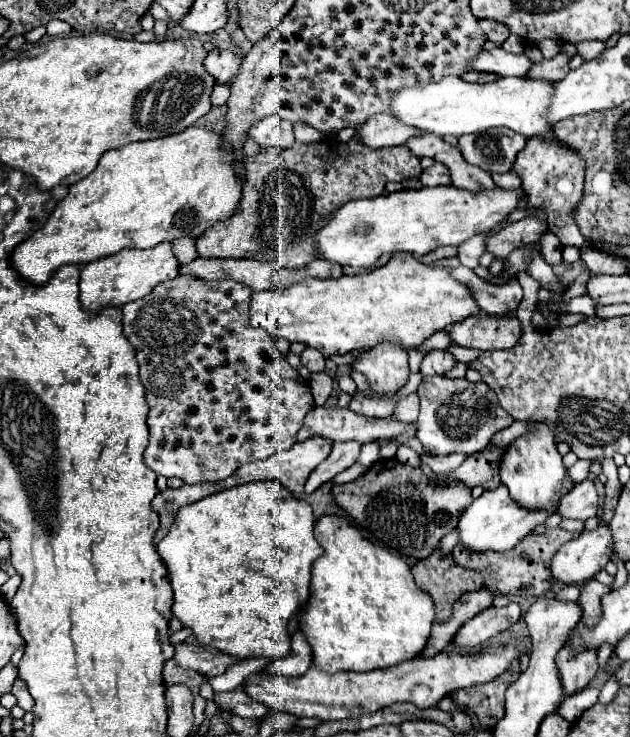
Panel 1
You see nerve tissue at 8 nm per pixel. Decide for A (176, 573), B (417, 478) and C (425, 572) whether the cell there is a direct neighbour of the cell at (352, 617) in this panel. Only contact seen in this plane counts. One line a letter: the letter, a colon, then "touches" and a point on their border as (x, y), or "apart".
A: touches (312, 564)
B: touches (375, 543)
C: touches (425, 592)

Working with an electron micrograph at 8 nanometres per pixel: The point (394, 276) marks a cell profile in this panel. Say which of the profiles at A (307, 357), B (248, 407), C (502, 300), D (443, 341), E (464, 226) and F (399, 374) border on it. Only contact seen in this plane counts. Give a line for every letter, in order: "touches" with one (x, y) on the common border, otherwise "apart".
A: touches (317, 349)
B: touches (255, 327)
C: touches (465, 288)
D: touches (431, 336)
E: touches (405, 252)
F: touches (388, 341)

